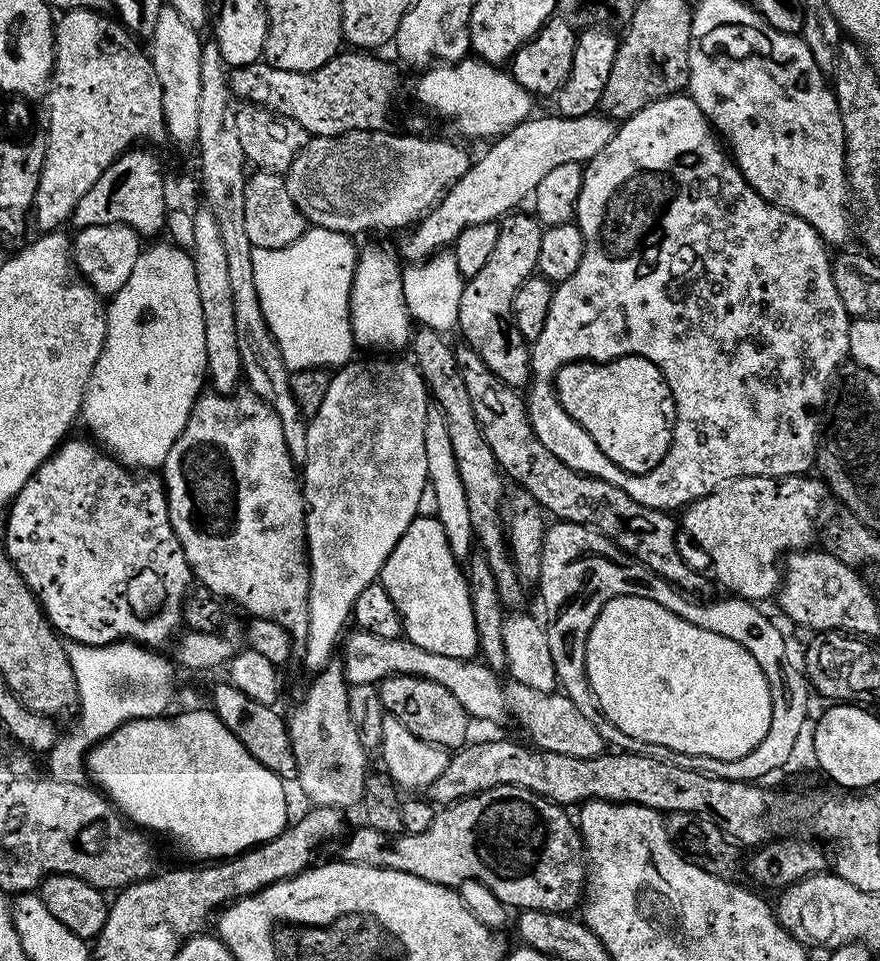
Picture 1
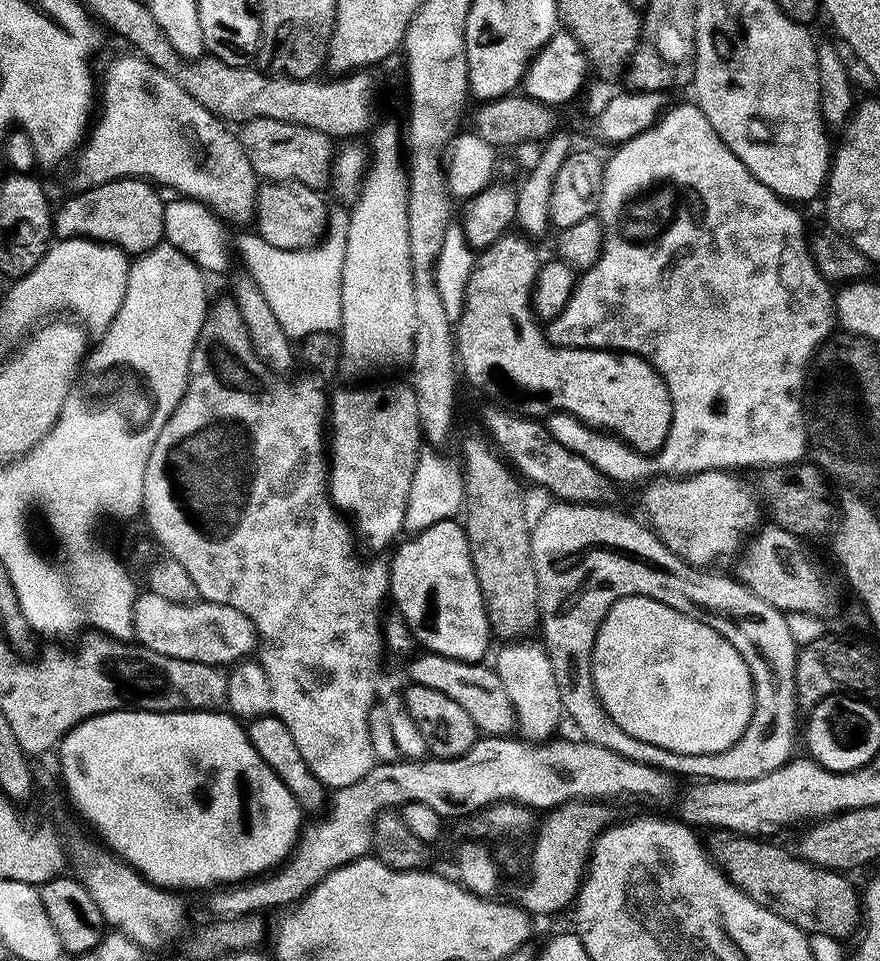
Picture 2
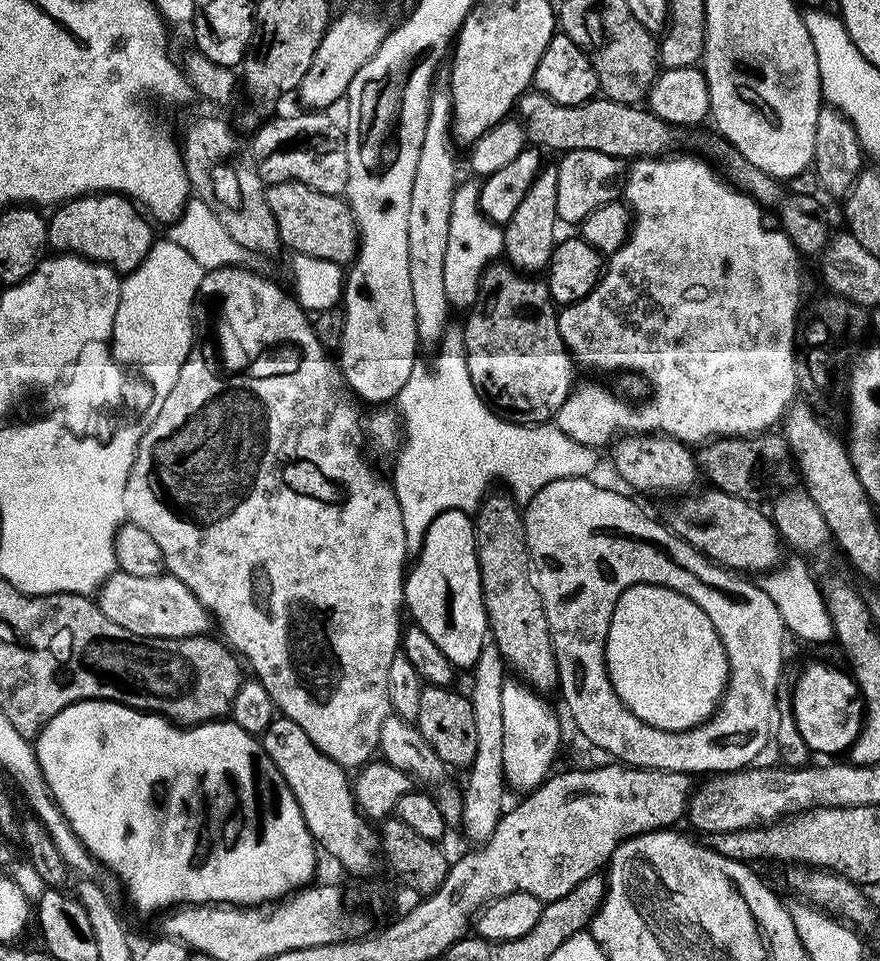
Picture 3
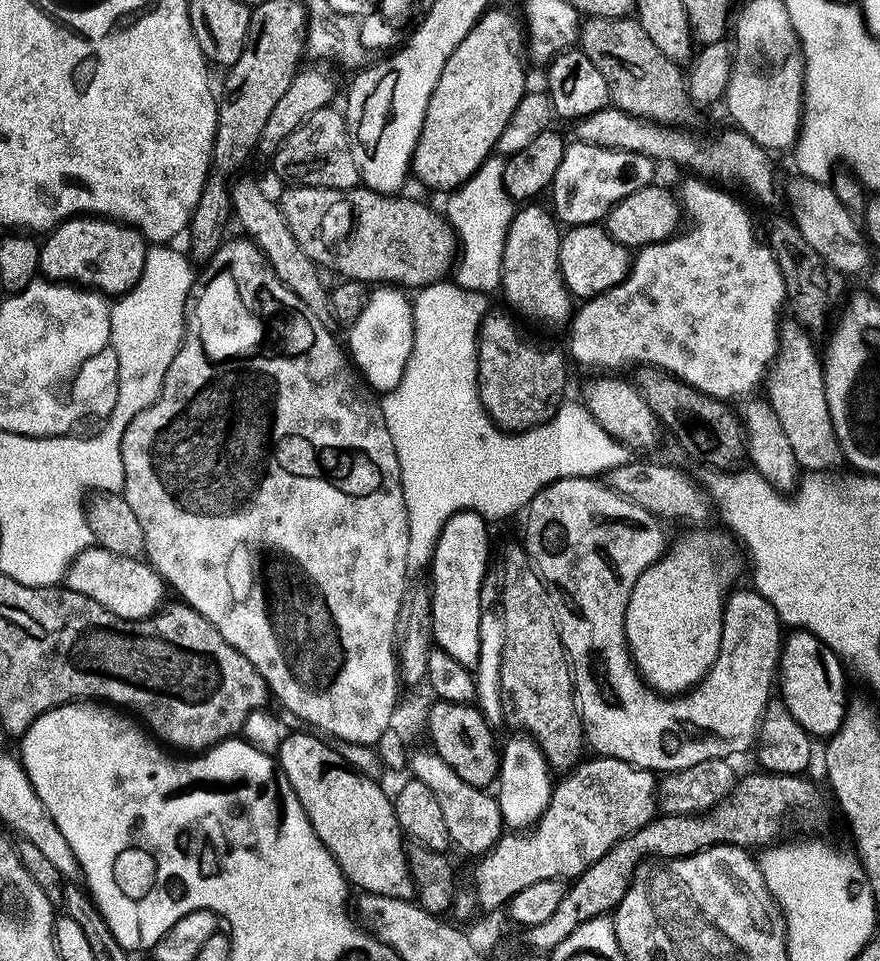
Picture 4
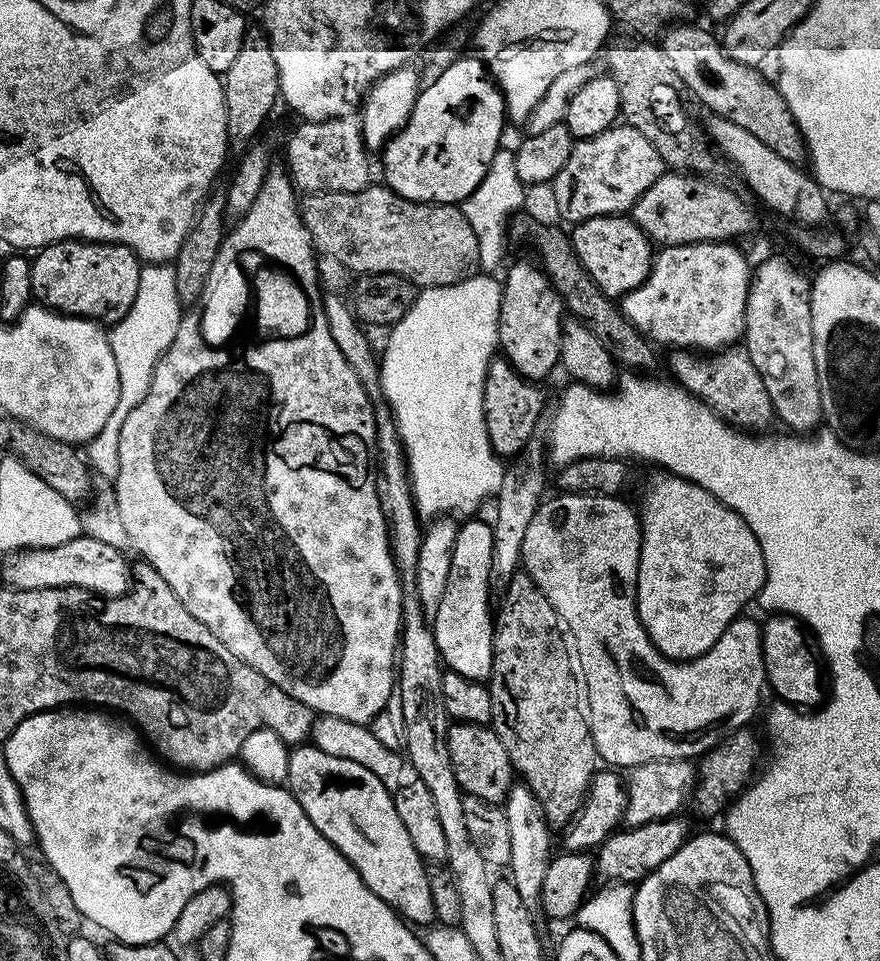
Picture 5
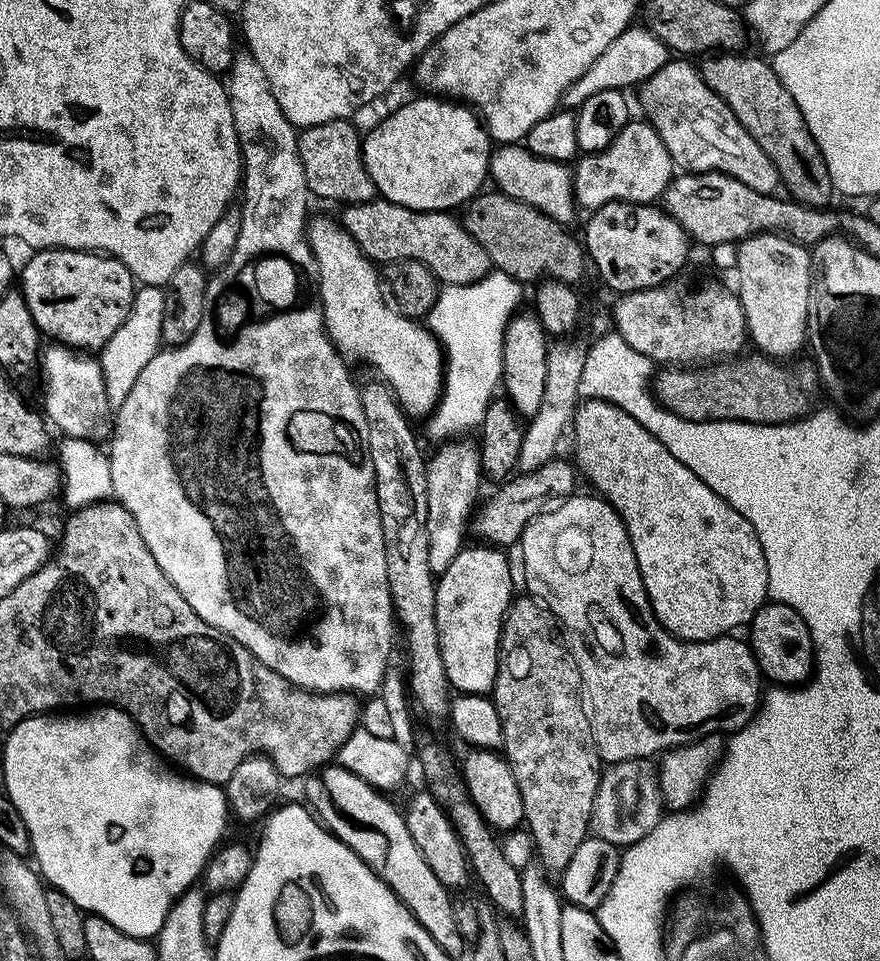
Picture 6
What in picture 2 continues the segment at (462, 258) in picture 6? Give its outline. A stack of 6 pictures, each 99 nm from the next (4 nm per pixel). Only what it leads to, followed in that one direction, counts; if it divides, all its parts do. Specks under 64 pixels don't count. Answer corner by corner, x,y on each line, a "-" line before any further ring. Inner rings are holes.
277,180
264,182
256,189
256,215
254,228
257,228
259,239
265,240
270,246
278,250
302,250
314,248
326,235
326,211
324,212
324,200
317,189
306,186
297,180

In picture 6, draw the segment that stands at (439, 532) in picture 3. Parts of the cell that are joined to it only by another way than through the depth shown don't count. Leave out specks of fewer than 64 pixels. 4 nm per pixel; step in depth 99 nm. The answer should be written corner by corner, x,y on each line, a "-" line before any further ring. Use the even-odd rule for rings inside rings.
483,542
461,548
436,582
436,625
446,678
457,693
491,693
500,657
500,627
514,599
507,551

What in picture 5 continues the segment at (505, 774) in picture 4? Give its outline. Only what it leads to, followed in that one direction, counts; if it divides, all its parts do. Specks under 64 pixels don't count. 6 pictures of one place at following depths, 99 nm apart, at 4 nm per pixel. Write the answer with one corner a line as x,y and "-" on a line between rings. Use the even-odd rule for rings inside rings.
523,782
513,783
502,809
510,832
510,860
506,868
508,872
512,871
510,879
524,905
535,909
540,902
542,878
546,878
550,853
553,851
552,840
548,837
550,826
544,819
544,811
534,798
534,794

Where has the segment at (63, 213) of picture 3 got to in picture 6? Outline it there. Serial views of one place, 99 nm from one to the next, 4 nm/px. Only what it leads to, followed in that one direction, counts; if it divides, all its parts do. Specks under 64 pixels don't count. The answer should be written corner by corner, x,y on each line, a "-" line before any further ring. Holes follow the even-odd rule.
41,248
31,253
32,257
18,272
18,287
34,314
34,322
45,337
53,336
65,348
71,348
81,354
96,354
114,338
114,330
126,322
136,297
138,282
121,260
107,254
85,252
78,248

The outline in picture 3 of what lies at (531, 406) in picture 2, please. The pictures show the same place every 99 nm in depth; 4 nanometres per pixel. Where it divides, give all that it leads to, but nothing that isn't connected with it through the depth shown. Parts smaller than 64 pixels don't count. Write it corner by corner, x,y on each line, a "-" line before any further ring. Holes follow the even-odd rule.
493,262
481,275
479,295
479,301
467,313
468,321
462,325
464,357
474,386
497,416
503,416
513,424
531,426
549,423
566,402
566,398
572,395
572,383
576,380
578,368
572,359
572,353
562,342
556,321
558,308
548,295
547,283
535,275
513,268
507,262

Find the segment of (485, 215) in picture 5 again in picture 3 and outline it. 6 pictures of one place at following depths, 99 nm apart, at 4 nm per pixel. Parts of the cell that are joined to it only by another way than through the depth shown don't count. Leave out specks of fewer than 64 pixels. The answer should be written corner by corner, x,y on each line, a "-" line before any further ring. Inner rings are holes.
459,183
451,202
449,245
445,255
445,289
451,307
468,310
479,301
481,275
503,255
503,250
503,229
481,212
479,183

